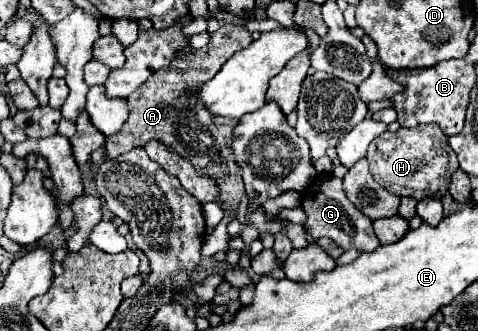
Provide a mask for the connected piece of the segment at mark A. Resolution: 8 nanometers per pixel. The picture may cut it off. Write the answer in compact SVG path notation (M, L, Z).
M226 23L216 33L210 35L210 43L206 47L194 49L190 53L182 53L182 57L170 61L168 67L158 69L158 73L154 73L144 85L140 85L138 91L134 91L128 97L130 117L118 133L106 139L108 157L110 159L120 157L126 151L144 147L150 139L160 139L178 155L186 155L186 159L190 159L192 165L200 169L204 175L214 177L222 189L218 201L220 207L224 211L236 213L236 207L240 205L240 199L244 195L242 169L236 163L230 147L232 131L234 125L238 125L238 119L210 117L210 113L206 113L206 107L198 105L198 95L190 93L190 89L198 91L198 85L210 81L210 77L214 77L236 51L248 47L250 43L252 37L244 27Z

